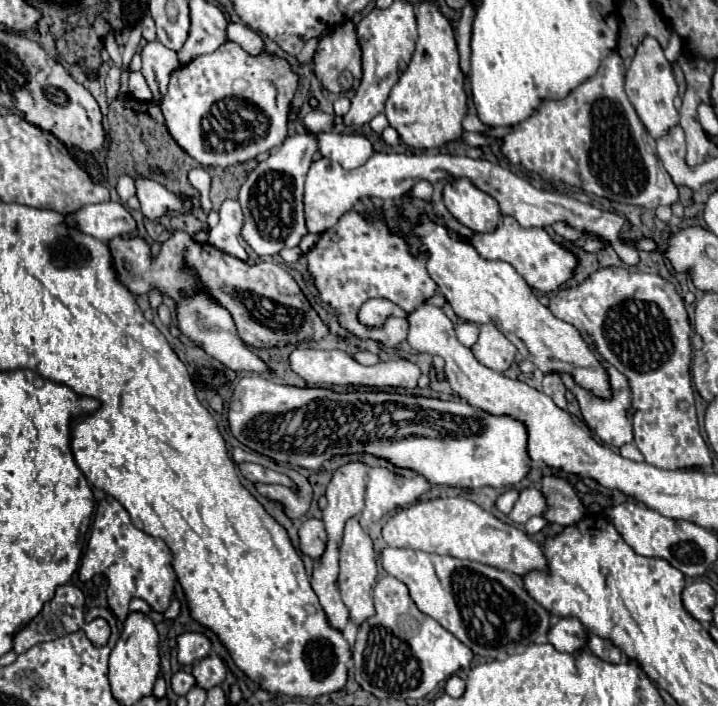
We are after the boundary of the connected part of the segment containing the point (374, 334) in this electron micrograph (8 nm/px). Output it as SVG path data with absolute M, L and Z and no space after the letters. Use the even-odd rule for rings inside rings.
M389 316L383 326L367 328L365 332L367 334L359 336L359 338L371 338L371 340L377 340L377 342L393 348L393 346L399 346L407 338L407 320Z

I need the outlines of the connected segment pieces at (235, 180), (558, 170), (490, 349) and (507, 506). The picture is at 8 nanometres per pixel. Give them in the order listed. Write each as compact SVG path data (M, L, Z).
M249 160L249 162L237 164L237 166L227 166L225 170L213 168L213 174L211 174L211 180L213 180L213 186L211 186L213 210L219 210L219 206L225 198L237 198L243 176L247 176L253 170L253 166L255 166L253 160Z
M617 52L609 54L599 66L597 74L571 90L567 98L543 100L537 108L537 114L511 126L511 132L505 134L501 142L501 152L509 158L511 164L519 164L549 182L565 182L611 202L657 208L661 204L671 206L679 198L677 186L657 158L655 140L643 128L643 122L639 120L633 104L625 94L625 66Z
M483 324L479 340L473 346L473 352L483 366L495 372L505 372L511 366L517 348L493 324Z
M511 488L511 490L507 490L507 492L503 492L503 494L499 496L497 508L499 508L503 514L509 514L511 508L513 508L513 504L517 502L517 498L519 498L519 490L517 490L517 488Z

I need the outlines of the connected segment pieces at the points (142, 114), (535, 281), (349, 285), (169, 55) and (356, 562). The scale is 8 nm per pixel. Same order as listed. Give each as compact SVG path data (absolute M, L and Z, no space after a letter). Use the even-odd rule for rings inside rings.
M117 98L109 104L109 152L107 152L107 176L109 184L115 186L117 178L121 174L129 176L151 176L151 180L157 180L163 184L169 192L175 194L187 194L197 196L197 190L189 184L187 172L197 166L197 162L173 140L169 134L161 110L155 106L155 102L139 102L135 98ZM159 170L159 172L151 172Z
M503 216L495 232L489 234L475 234L471 238L471 244L477 248L477 252L487 260L507 260L513 264L513 268L525 278L525 282L539 292L557 292L561 284L565 284L569 278L573 278L573 272L579 264L577 256L563 248L561 244L553 242L551 236L543 228L525 230L517 224L515 218Z
M347 212L341 220L321 234L319 244L307 254L309 272L315 278L315 286L331 308L339 310L339 322L355 334L355 314L371 298L385 298L413 312L425 298L435 294L437 284L425 270L425 254L413 258L403 238L391 234L381 220L379 212L371 214L371 220L363 220L357 212Z
M155 40L155 42L147 42L147 46L141 52L141 58L143 58L141 74L149 84L153 100L159 102L167 94L171 72L175 72L181 66L177 54L165 48L163 44L159 44L159 40Z
M349 518L345 524L345 534L339 546L339 588L341 588L341 598L345 606L351 612L351 620L355 624L361 624L369 616L375 614L373 608L373 598L371 598L371 588L377 578L377 562L375 562L375 550L369 534L359 526L357 518Z

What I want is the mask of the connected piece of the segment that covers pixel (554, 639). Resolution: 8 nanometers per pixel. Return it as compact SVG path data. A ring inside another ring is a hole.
M561 618L555 626L549 628L547 642L559 652L575 652L587 646L583 644L583 632L585 628L577 618Z

